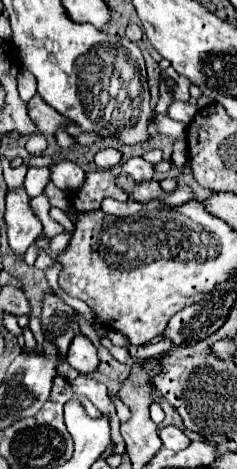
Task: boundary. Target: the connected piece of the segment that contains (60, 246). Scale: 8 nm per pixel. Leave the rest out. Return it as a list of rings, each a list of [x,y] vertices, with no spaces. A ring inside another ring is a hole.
[[[62,232],[62,234],[54,236],[54,238],[50,240],[52,256],[60,256],[62,252],[66,252],[66,248],[68,248],[68,240],[70,240],[70,234],[68,234],[68,232]]]

